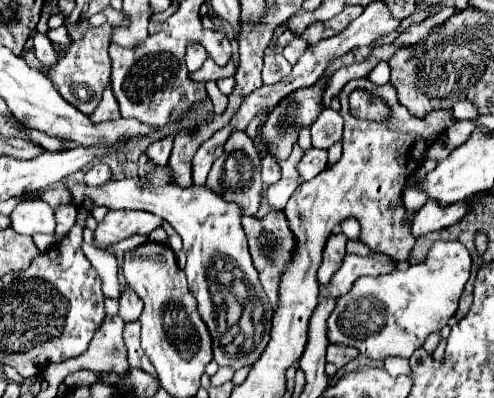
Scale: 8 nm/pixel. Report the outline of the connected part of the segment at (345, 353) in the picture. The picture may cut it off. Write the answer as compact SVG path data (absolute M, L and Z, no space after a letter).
M329 344L329 348L327 348L327 362L335 364L337 368L343 368L351 360L355 360L357 356L359 356L359 350L357 348L351 348L351 346Z

